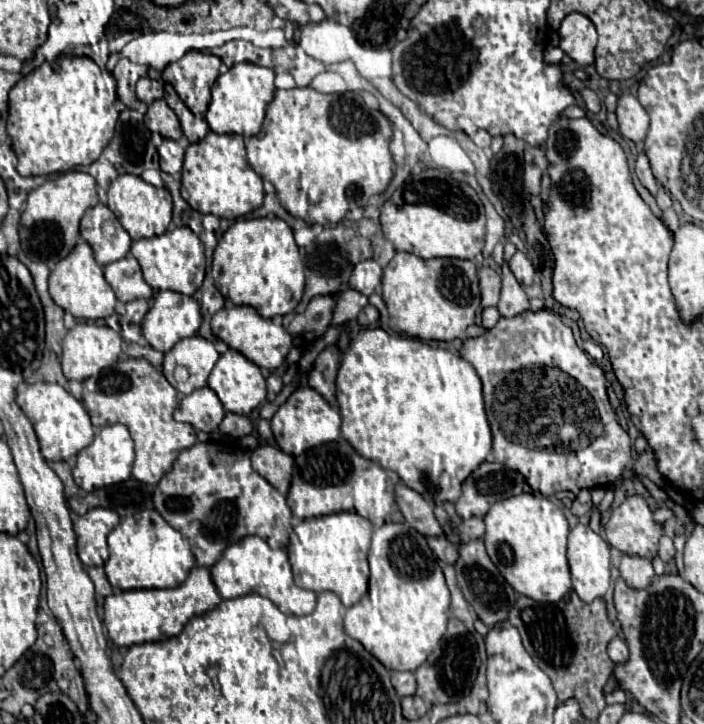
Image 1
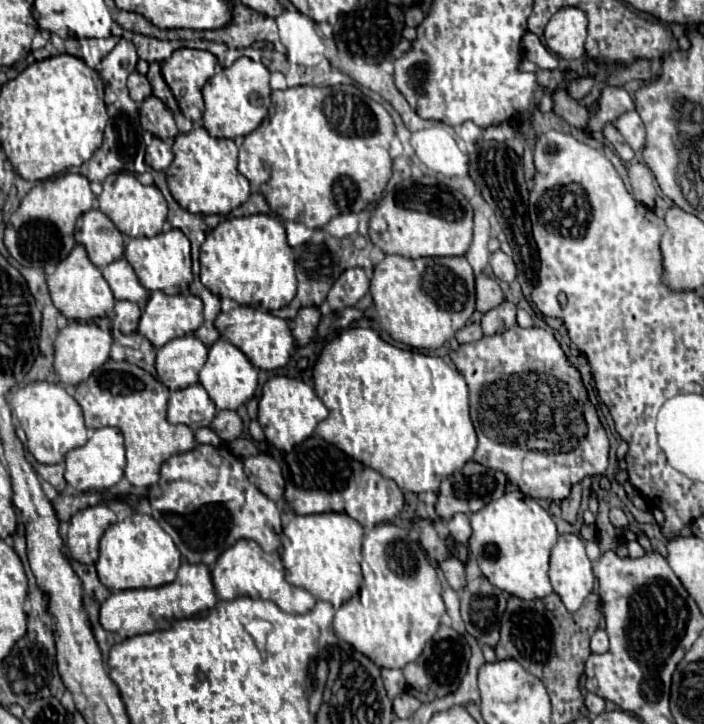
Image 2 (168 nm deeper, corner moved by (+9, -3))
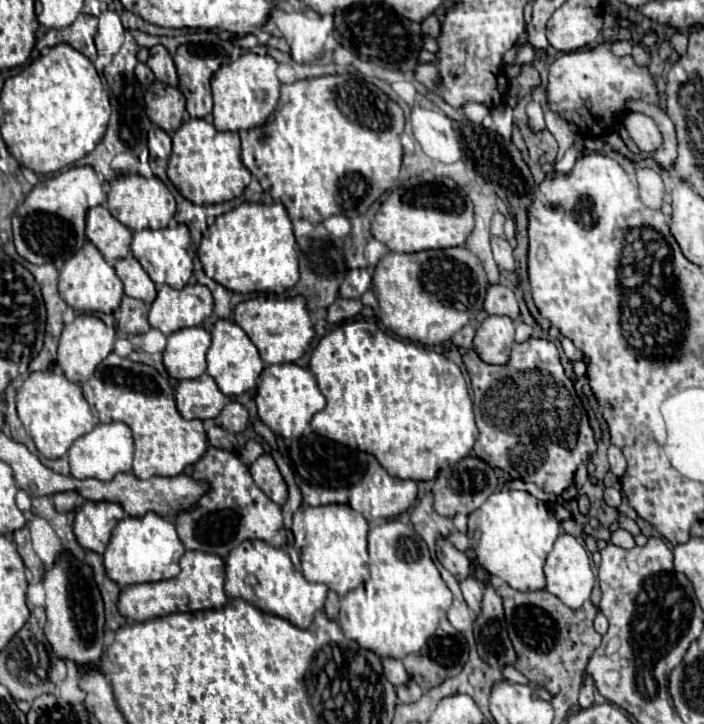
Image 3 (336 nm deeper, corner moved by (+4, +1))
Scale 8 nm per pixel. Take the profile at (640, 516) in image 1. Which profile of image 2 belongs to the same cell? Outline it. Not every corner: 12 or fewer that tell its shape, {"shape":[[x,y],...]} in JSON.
{"shape":[[611,509],[609,519],[617,529],[625,529],[629,519],[621,509]]}

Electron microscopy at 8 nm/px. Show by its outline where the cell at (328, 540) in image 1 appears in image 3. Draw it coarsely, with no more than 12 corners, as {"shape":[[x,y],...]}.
{"shape":[[350,505],[294,513],[308,581],[344,597],[370,575],[368,523]]}

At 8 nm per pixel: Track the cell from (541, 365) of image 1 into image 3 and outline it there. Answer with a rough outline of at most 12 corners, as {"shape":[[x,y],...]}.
{"shape":[[544,339],[464,355],[476,455],[560,495],[596,451]]}

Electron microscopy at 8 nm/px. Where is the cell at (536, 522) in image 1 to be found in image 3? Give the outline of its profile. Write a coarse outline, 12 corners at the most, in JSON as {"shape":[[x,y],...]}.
{"shape":[[496,491],[468,515],[480,565],[544,589],[560,535],[548,504]]}

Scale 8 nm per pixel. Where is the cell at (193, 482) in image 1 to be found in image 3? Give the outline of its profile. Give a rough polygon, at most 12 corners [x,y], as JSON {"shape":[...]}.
{"shape":[[208,447],[212,489],[176,519],[186,549],[286,545],[280,507],[236,453]]}

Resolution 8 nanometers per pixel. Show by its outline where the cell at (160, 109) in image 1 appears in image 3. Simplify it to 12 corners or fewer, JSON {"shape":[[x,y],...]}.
{"shape":[[154,81],[144,95],[150,121],[172,135],[186,99],[178,87]]}

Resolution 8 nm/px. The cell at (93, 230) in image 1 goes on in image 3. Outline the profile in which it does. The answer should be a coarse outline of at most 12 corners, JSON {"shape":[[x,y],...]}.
{"shape":[[102,205],[86,215],[86,237],[108,263],[130,255],[132,231]]}

